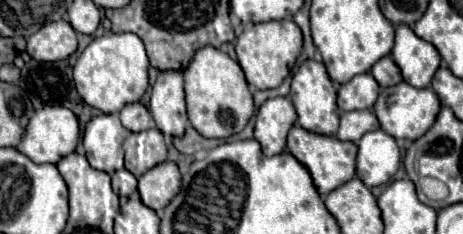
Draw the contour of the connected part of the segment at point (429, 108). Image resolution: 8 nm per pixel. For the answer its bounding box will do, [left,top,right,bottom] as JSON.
[373,82,439,140]

